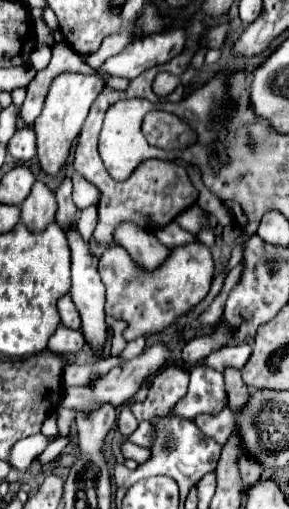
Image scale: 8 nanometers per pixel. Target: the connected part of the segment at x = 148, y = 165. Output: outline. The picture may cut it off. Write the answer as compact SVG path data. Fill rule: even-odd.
M104 87L100 97L92 103L92 109L86 117L86 123L80 133L80 145L76 147L76 159L74 159L74 169L84 175L86 181L90 181L98 191L100 191L100 201L98 201L98 225L94 229L94 239L98 245L110 245L114 243L114 231L118 225L124 221L132 221L148 231L156 231L168 223L172 223L182 211L186 211L192 203L196 203L196 189L192 187L188 173L182 167L176 165L164 165L160 159L148 159L140 163L132 177L126 181L114 181L110 179L108 171L104 169L104 163L98 153L98 137L100 137L100 127L106 109L116 103L116 99L124 99L126 91L118 91L112 87Z

